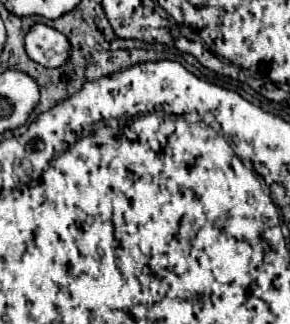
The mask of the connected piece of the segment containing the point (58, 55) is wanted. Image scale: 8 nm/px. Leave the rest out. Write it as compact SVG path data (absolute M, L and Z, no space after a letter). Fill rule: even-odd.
M33 24L25 36L25 52L33 62L45 68L57 68L69 56L69 40L51 26Z

